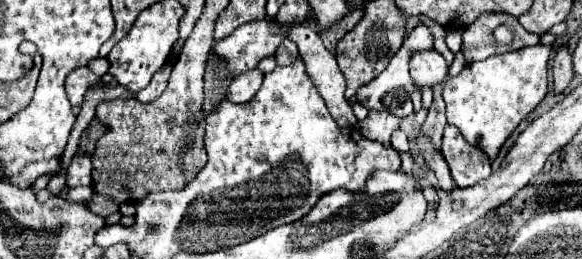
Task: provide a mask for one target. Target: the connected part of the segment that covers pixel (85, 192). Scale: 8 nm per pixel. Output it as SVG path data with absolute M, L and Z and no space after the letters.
M80 186L69 188L68 198L71 200L81 201L89 199L93 195L92 186Z

